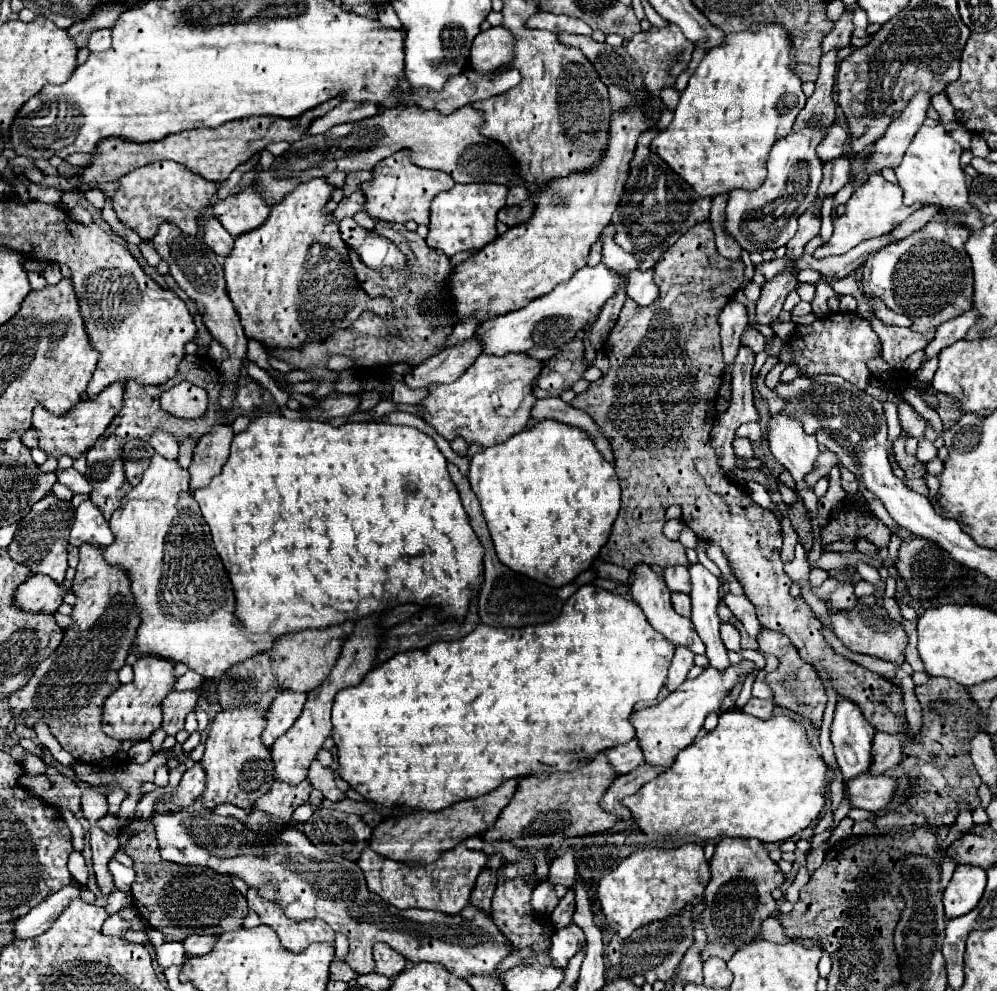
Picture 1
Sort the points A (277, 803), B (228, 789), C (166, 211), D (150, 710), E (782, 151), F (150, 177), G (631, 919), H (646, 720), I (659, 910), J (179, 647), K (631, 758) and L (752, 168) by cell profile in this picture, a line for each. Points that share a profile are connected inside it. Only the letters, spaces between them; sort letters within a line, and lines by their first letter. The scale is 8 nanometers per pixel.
A
B
C F
D
E
G I
H
J
K
L

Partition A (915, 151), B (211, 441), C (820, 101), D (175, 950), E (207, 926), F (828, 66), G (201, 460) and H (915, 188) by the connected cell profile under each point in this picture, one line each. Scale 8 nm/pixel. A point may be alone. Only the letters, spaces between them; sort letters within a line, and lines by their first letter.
A H
B G
C F
D
E

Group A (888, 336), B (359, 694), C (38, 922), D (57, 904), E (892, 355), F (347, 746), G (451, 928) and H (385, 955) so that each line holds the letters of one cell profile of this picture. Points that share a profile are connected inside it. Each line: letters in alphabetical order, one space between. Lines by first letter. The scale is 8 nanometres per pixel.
A E
B F
C D
G
H

